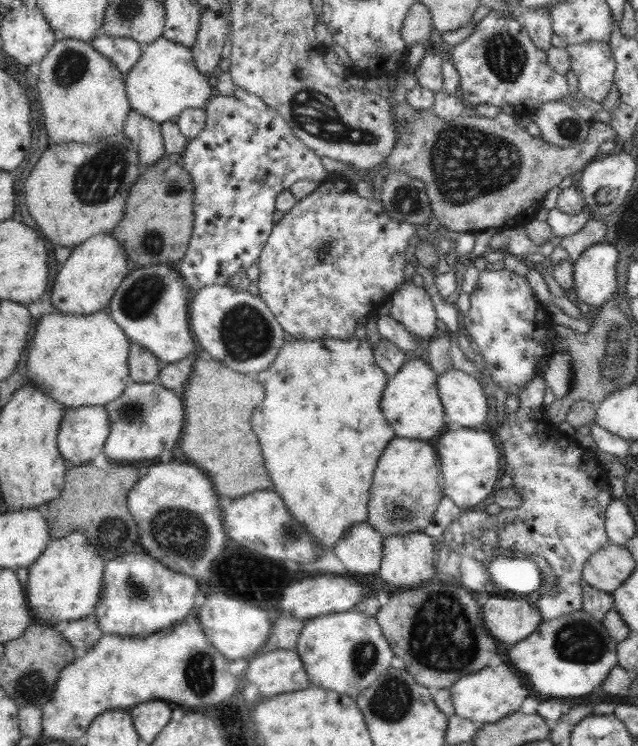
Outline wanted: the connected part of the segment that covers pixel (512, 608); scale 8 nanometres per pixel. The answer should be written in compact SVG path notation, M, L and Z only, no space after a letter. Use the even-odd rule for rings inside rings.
M488 598L482 604L487 631L506 644L516 644L528 638L543 620L534 606L522 600Z

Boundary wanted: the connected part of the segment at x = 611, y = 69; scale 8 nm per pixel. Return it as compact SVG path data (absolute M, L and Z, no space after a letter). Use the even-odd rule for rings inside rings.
M607 42L583 43L565 47L570 55L570 71L578 77L579 92L602 102L612 90L616 61Z

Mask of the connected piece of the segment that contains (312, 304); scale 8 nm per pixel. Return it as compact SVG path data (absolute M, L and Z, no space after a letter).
M332 176L330 179L319 183L319 185L308 195L297 202L285 215L283 219L276 222L272 227L270 236L262 247L260 256L258 257L258 268L260 276L257 281L258 296L268 305L275 319L280 323L284 331L289 332L298 340L314 340L322 337L330 337L337 339L354 338L355 328L358 326L358 318L362 316L372 315L377 312L380 307L390 299L393 292L408 277L410 266L410 245L408 240L416 234L417 225L404 222L398 222L391 219L385 208L378 199L367 200L360 197L356 192L354 183L341 176Z

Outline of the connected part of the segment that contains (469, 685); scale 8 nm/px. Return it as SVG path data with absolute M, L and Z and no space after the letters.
M508 662L463 676L447 689L451 694L455 714L481 724L496 722L507 714L518 711L524 699L533 695L528 682Z

